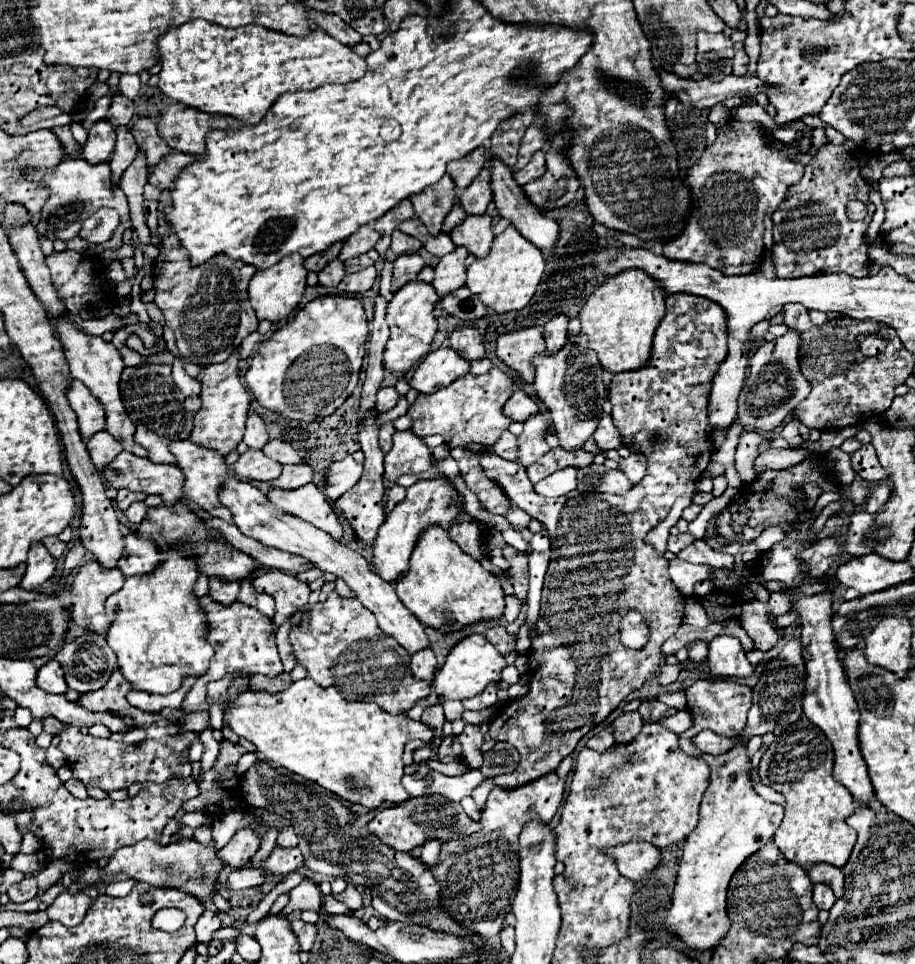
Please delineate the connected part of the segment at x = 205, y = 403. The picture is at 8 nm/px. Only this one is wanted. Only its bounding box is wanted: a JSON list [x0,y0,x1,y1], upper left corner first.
[190,349,250,455]

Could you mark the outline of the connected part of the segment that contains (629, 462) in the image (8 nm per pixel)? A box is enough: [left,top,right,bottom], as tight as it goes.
[618,453,646,485]

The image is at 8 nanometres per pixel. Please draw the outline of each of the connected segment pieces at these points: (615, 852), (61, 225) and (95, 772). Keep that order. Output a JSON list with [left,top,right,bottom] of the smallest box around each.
[[608,843,660,881],[32,159,128,241],[58,725,196,791]]

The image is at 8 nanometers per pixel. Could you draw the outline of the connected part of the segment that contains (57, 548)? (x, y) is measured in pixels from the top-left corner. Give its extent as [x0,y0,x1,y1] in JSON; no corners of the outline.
[42,537,66,559]

